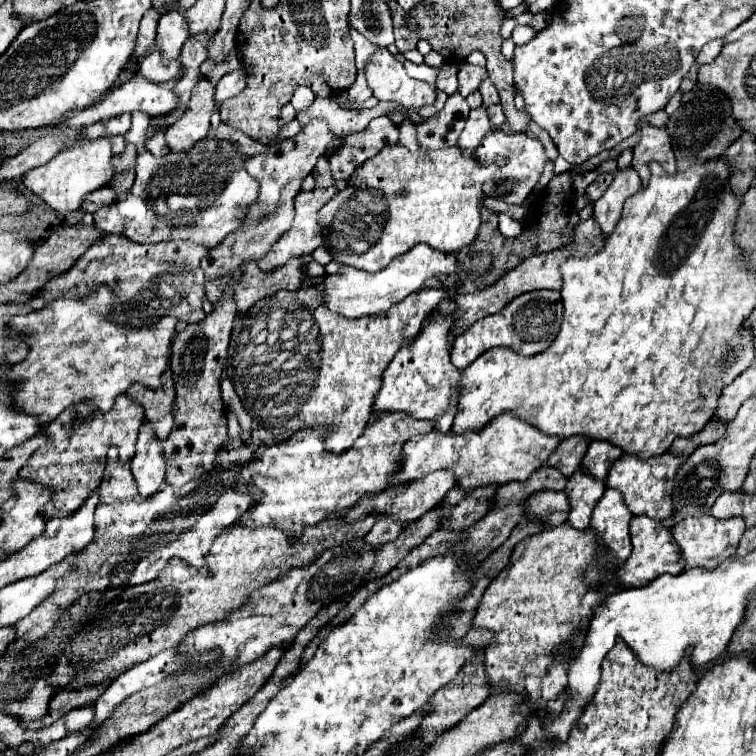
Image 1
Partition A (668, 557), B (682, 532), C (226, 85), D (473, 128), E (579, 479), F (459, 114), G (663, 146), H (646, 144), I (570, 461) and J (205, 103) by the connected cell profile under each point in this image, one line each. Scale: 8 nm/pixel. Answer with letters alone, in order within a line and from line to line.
A
B
C
D
E
F
G H
I
J

